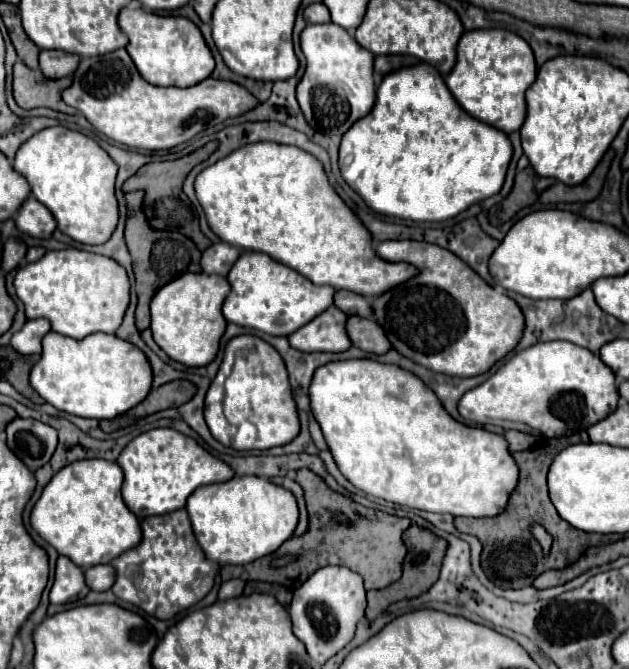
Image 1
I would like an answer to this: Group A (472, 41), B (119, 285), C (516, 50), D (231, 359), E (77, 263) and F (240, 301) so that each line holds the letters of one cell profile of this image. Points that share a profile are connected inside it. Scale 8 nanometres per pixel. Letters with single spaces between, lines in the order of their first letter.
A C
B E
D
F

